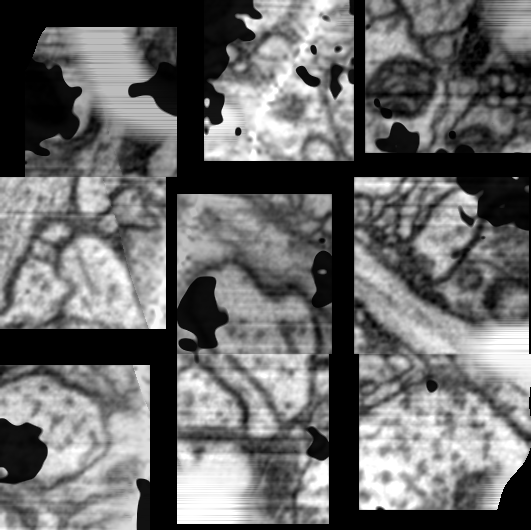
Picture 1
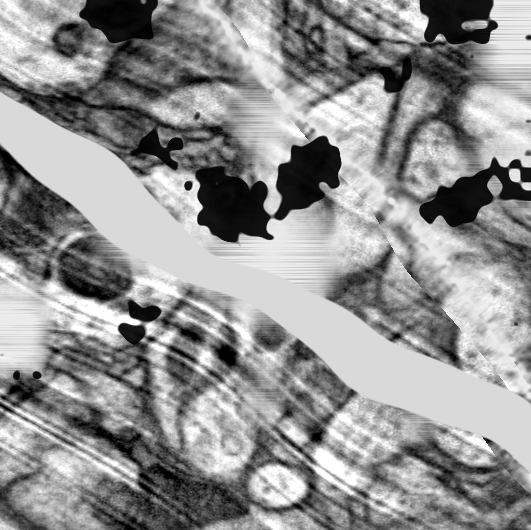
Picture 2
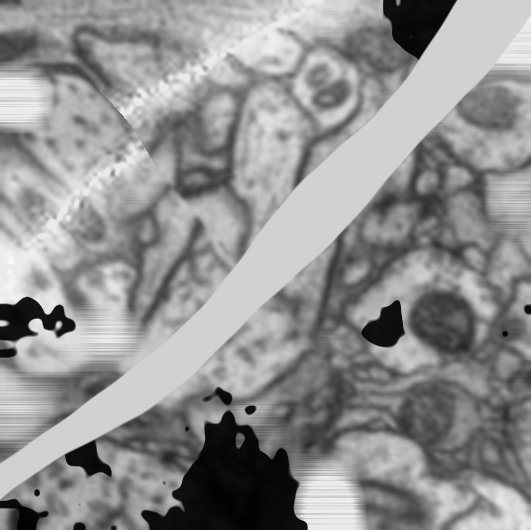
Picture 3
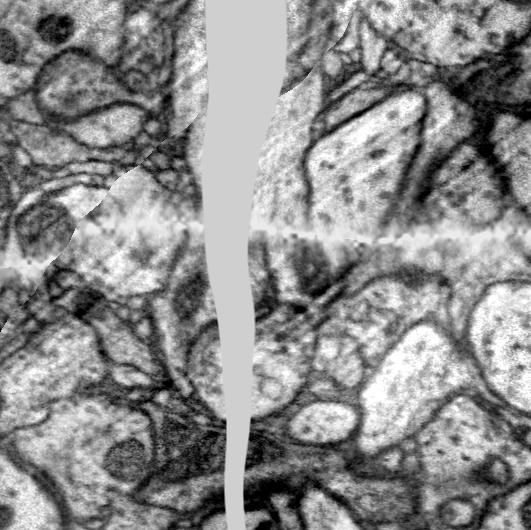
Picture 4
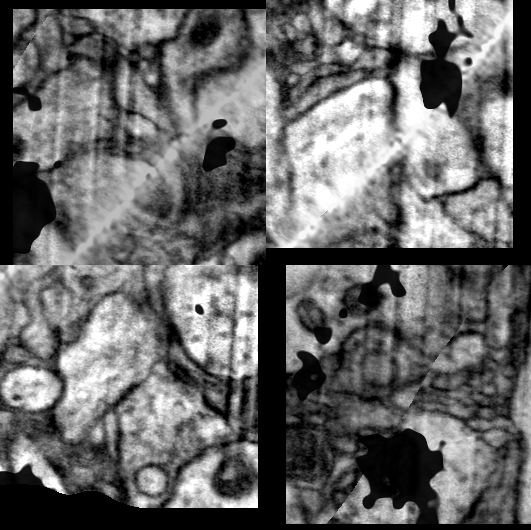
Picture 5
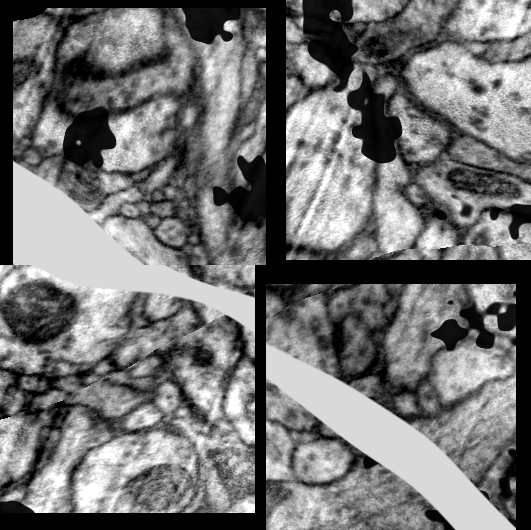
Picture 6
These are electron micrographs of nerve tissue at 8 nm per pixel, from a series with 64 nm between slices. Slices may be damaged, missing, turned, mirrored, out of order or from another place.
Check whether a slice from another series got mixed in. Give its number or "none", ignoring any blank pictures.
none

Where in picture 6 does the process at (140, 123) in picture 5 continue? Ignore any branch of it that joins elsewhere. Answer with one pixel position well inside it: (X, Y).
(144, 417)

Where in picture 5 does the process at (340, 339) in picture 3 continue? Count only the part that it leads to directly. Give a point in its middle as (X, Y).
(499, 438)

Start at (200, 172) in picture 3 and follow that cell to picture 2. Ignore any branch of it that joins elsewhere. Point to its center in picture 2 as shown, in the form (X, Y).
(358, 293)

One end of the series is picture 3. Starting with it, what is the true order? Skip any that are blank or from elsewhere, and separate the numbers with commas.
3, 6, 1, 2, 4, 5

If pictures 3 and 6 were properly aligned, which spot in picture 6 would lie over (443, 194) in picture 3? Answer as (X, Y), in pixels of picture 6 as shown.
(140, 397)

